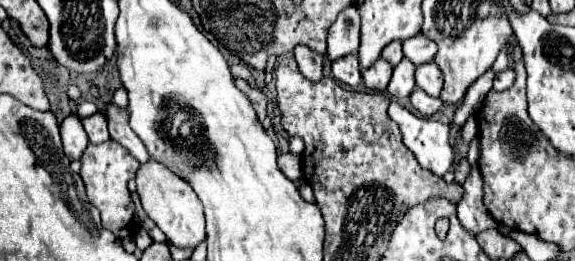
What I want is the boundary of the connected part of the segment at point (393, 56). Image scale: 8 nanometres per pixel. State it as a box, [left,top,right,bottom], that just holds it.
[382,41,404,65]

